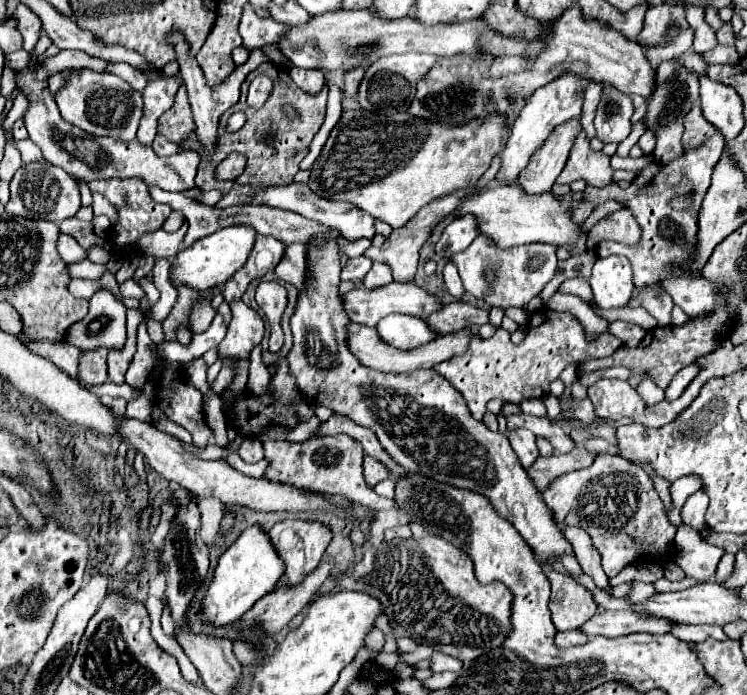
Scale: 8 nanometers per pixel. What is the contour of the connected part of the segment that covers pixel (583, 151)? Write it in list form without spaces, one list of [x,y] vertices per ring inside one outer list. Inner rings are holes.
[[[581,131],[573,141],[573,149],[569,153],[567,165],[557,177],[557,183],[569,185],[577,179],[585,179],[590,182],[590,186],[603,188],[613,181],[611,177],[613,177],[613,169],[609,165],[609,157],[602,151],[593,151],[589,147],[589,139],[585,131]]]

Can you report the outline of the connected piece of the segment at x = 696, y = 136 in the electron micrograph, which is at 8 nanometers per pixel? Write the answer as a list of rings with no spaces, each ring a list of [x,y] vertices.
[[[695,105],[689,113],[687,119],[683,121],[685,131],[683,131],[683,147],[693,149],[701,145],[705,139],[709,139],[715,133],[715,127],[701,115],[701,107]]]

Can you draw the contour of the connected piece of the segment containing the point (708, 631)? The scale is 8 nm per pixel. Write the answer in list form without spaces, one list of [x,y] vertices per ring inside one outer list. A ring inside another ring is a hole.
[[[675,625],[673,635],[685,641],[705,641],[709,637],[713,639],[727,639],[723,633],[723,627],[719,625]]]

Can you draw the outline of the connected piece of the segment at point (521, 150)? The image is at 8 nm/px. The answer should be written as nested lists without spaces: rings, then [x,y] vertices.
[[[561,75],[559,79],[551,81],[549,85],[537,89],[535,95],[531,95],[531,99],[527,99],[519,117],[511,125],[511,135],[507,139],[505,149],[501,151],[501,169],[497,173],[499,181],[505,181],[509,185],[515,183],[519,173],[523,171],[523,167],[527,167],[527,163],[531,161],[531,155],[535,155],[535,151],[541,147],[541,143],[545,143],[545,139],[551,135],[551,131],[555,131],[557,125],[581,115],[583,91],[585,91],[587,83],[589,83],[587,79],[579,79],[575,75]]]

